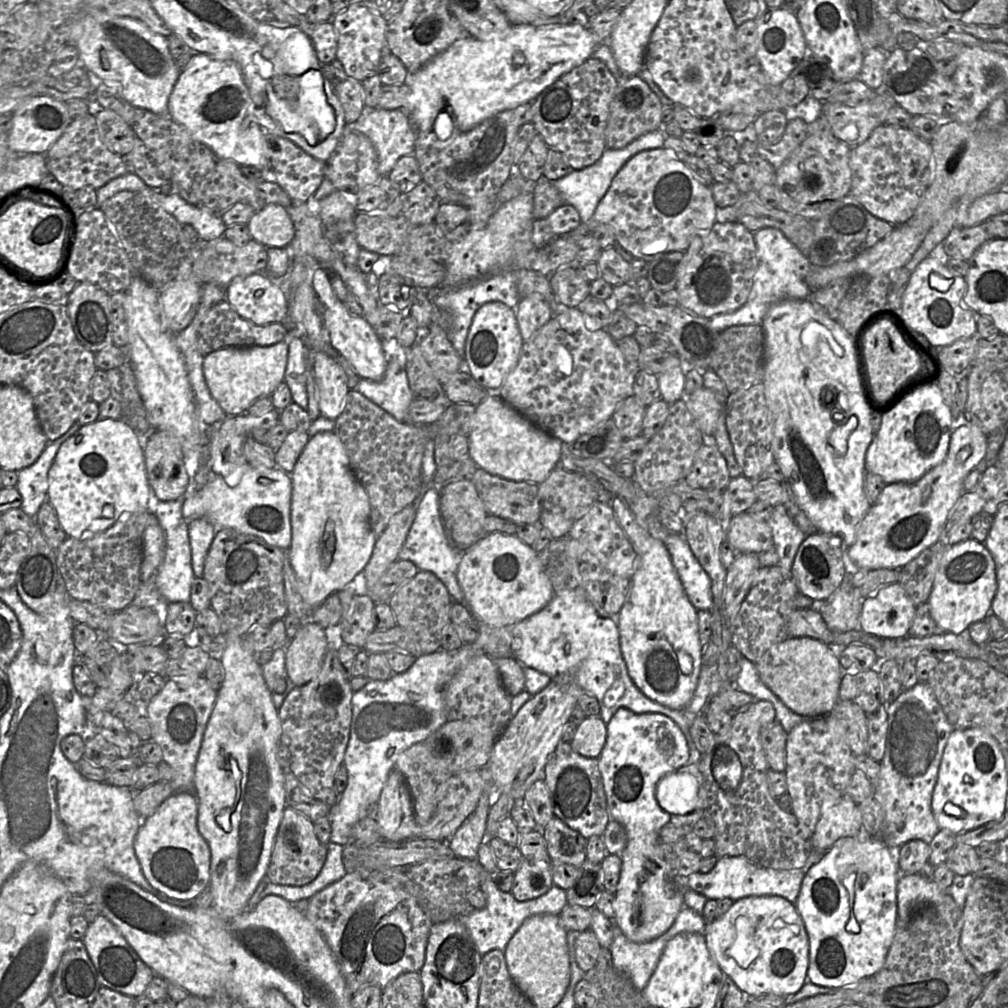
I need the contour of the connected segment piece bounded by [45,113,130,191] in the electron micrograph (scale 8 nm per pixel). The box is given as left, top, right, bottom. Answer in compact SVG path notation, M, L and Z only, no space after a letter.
M87 114L72 120L61 137L49 148L46 156L48 172L64 188L78 191L85 186L99 189L111 180L130 172L126 160L114 153L101 139L96 117Z

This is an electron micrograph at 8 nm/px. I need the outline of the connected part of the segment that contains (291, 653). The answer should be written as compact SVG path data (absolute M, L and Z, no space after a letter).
M317 623L302 624L285 650L286 672L296 687L309 683L319 673L328 642L325 629Z

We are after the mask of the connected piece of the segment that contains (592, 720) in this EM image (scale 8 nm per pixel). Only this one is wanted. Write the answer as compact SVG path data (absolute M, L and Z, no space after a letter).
M589 716L577 726L571 747L585 757L599 758L607 739L607 723L599 716Z

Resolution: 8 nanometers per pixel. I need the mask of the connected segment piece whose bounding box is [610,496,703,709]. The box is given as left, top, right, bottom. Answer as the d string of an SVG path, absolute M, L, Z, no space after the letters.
M614 497L610 504L637 555L630 591L617 616L620 649L629 676L651 700L672 709L684 709L694 695L702 668L703 647L699 640L697 609L688 599L665 543L653 538L638 524L635 515L620 497Z

